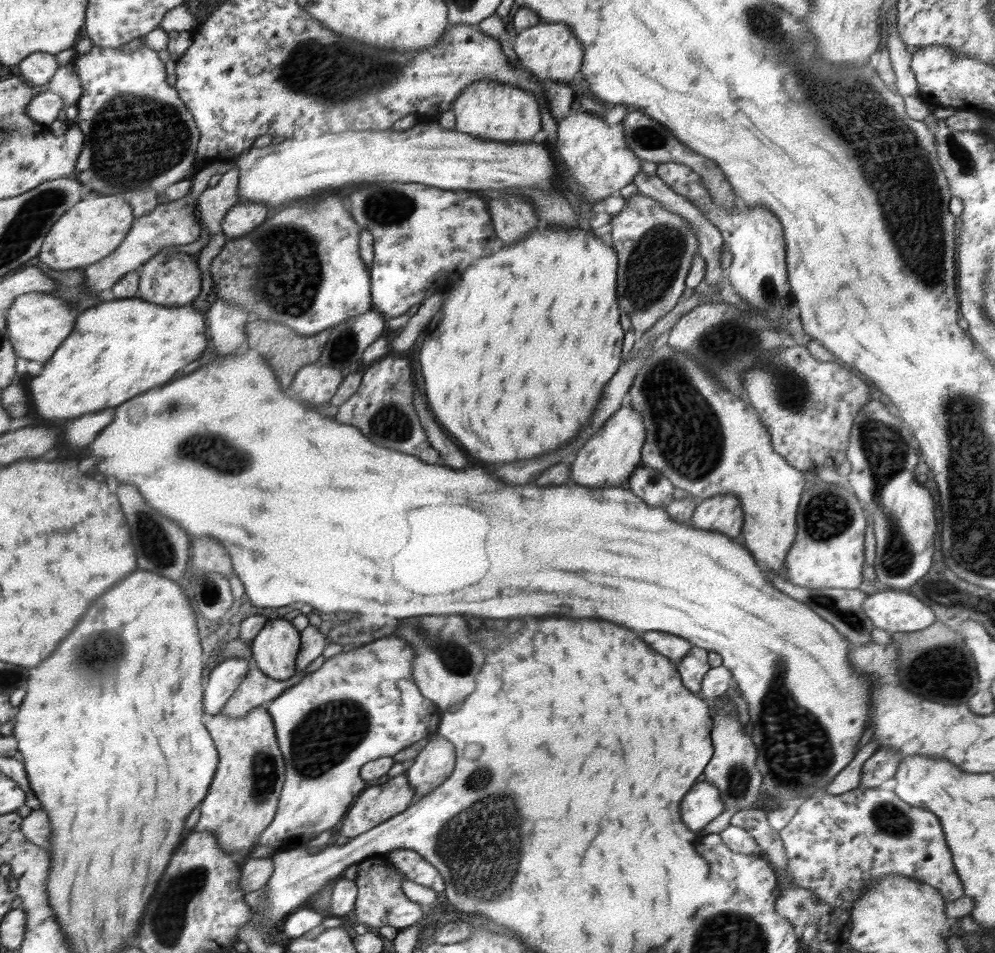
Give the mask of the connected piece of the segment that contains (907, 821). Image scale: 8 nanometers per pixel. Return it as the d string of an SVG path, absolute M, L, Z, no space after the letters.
M860 786L856 787L854 790L849 790L844 794L821 796L814 794L812 797L807 797L806 800L799 803L799 809L791 818L790 822L779 830L779 835L784 846L784 851L786 852L786 859L788 859L788 873L792 874L794 883L797 884L798 887L811 890L815 894L817 900L820 900L820 903L823 903L824 905L840 907L846 910L846 912L850 912L852 903L856 903L856 900L858 900L859 896L865 892L865 888L872 883L872 880L886 877L886 875L900 875L933 886L940 891L940 894L944 897L944 902L947 904L965 896L964 887L962 886L962 883L960 883L960 880L958 880L958 874L956 874L952 856L949 847L947 846L946 839L944 838L940 820L934 816L933 812L904 802L901 798L896 796L896 793L893 790L890 790L885 786L871 789Z

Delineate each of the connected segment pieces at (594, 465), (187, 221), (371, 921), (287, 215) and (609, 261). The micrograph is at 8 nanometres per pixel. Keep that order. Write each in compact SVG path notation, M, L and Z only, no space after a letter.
M621 406L602 426L599 432L590 438L578 458L572 462L570 482L590 488L610 488L621 486L628 480L632 473L641 466L641 448L645 443L646 431L641 421L640 413L633 406Z
M235 162L234 164L212 164L212 166L208 163L204 164L200 171L196 173L196 178L192 179L193 185L190 193L178 200L161 200L155 210L151 210L148 214L137 218L135 224L131 226L126 240L119 245L115 252L103 258L102 261L95 262L95 264L85 268L85 286L88 286L86 294L91 292L100 294L103 290L112 288L125 274L139 269L163 248L196 242L200 238L200 232L203 227L202 223L194 215L196 200L206 190L208 181L214 174L224 174L234 166Z
M370 856L370 860L361 862L355 879L356 885L359 887L359 900L356 901L356 910L353 911L353 916L356 916L357 923L379 929L382 926L392 926L400 930L422 920L421 905L408 900L402 894L402 888L400 888L402 880L406 880L404 872L399 868L394 868L388 862L376 862L375 856Z
M328 196L320 202L316 202L310 208L300 208L300 206L288 206L282 212L278 212L276 216L268 218L268 222L264 222L264 226L260 226L260 230L254 230L252 234L248 234L248 238L232 238L227 239L226 244L222 247L222 251L214 257L210 272L213 279L213 286L216 285L213 298L224 299L244 307L250 314L250 320L269 320L276 321L280 324L292 327L298 334L318 334L323 330L330 329L332 326L340 325L341 322L348 320L348 318L364 314L370 308L370 275L364 262L362 262L359 253L359 234L362 227L355 221L354 216L348 212L348 208L342 204L340 198L336 196Z
M545 226L545 228L540 229L537 227L535 230L531 230L531 234L527 236L524 240L517 242L516 244L512 244L512 246L506 246L506 248L502 248L500 252L496 252L496 254L492 254L492 256L488 256L488 258L482 258L480 262L476 262L476 266L468 266L468 270L462 274L462 278L456 282L456 288L450 292L450 296L448 296L448 300L444 302L444 306L440 307L438 311L438 324L436 324L436 328L434 330L427 330L425 332L425 339L423 340L423 345L420 350L419 362L420 368L422 369L422 376L424 377L424 386L426 387L426 399L429 404L430 411L438 418L438 422L464 446L464 450L474 458L476 454L476 458L478 458L478 462L482 462L482 464L486 464L486 462L508 462L508 460L524 460L524 458L528 458L528 460L534 460L534 458L542 458L542 456L546 456L546 454L550 454L550 452L556 452L558 448L562 448L564 444L568 444L572 438L576 438L582 430L584 430L584 426L588 424L588 420L590 420L590 416L592 416L592 412L594 412L594 408L596 408L596 404L598 404L598 400L600 400L600 394L602 394L602 390L604 390L604 386L608 384L608 380L616 374L616 370L618 370L618 366L620 366L620 354L622 352L622 341L624 338L624 329L620 325L620 315L621 310L617 301L616 296L616 287L617 287L617 262L618 256L615 249L612 247L612 244L609 240L604 238L598 238L594 235L594 231L585 231L579 228L561 228L561 226Z

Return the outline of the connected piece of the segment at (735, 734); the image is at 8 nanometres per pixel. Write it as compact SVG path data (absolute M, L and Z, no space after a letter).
M715 703L712 707L714 728L712 728L712 744L714 756L704 770L704 780L718 788L720 800L726 808L749 809L760 796L763 776L756 770L757 750L751 735L744 733L744 726L738 721L738 714L733 715L732 703Z

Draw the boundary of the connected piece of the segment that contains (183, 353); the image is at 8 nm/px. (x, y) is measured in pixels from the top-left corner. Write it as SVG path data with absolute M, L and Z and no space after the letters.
M138 296L100 302L79 313L74 332L59 346L50 361L44 362L44 370L28 385L27 392L32 398L32 408L40 418L78 418L82 414L114 408L126 400L166 384L176 372L200 356L208 342L206 315L193 306L168 308L145 301Z

